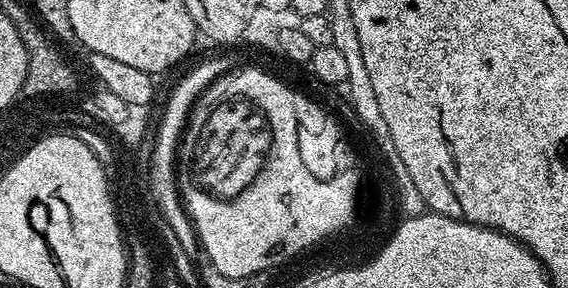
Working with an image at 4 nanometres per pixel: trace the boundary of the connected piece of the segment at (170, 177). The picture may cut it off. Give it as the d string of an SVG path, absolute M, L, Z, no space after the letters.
M223 56L213 58L187 73L176 84L167 100L157 128L155 143L152 143L151 146L151 150L157 153L157 198L153 202L156 204L159 213L165 218L165 222L173 229L173 233L175 233L183 250L190 258L196 257L199 251L199 241L196 236L196 229L189 218L188 209L184 206L184 201L177 186L177 147L180 144L181 133L184 132L185 125L188 123L189 112L198 96L201 96L208 85L213 84L219 77L232 71L234 66L235 63L233 64L229 57Z

